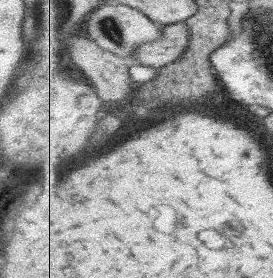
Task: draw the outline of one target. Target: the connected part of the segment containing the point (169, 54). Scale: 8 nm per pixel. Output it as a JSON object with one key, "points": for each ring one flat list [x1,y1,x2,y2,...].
{"points":[[184,21,163,25,161,33,163,36,157,42,143,44,133,52,139,64,162,68,179,60,189,48,191,33,189,33,189,25]]}

